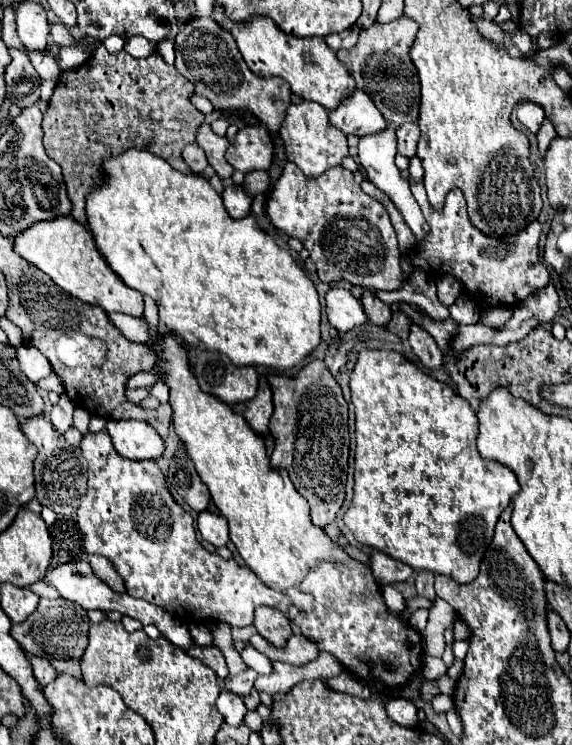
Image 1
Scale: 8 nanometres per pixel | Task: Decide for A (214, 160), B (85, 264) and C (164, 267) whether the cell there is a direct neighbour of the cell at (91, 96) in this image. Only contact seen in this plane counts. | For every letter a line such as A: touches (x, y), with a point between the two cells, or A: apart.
A: touches (197, 131)
B: touches (76, 220)
C: touches (117, 155)

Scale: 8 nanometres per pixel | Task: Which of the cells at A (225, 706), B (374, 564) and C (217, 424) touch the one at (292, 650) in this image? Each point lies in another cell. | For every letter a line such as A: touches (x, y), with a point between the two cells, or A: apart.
A: apart
B: apart
C: touches (307, 639)

